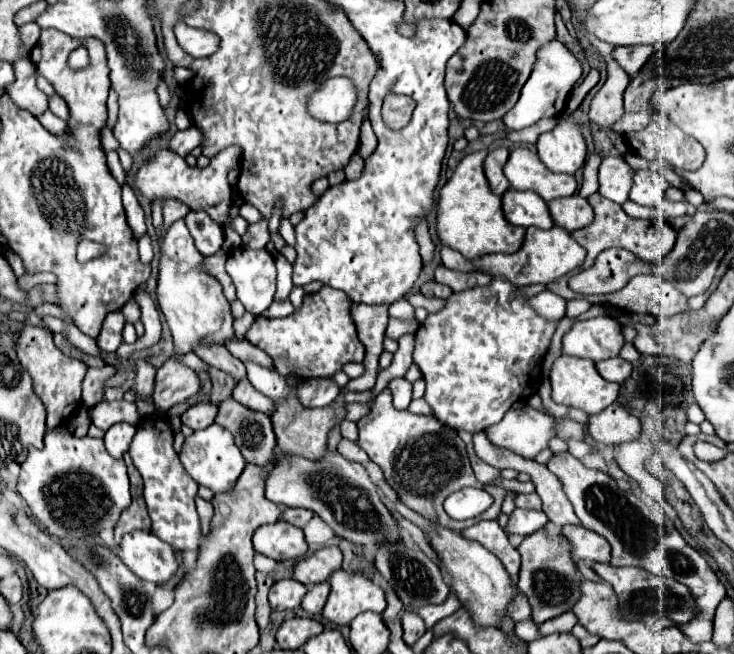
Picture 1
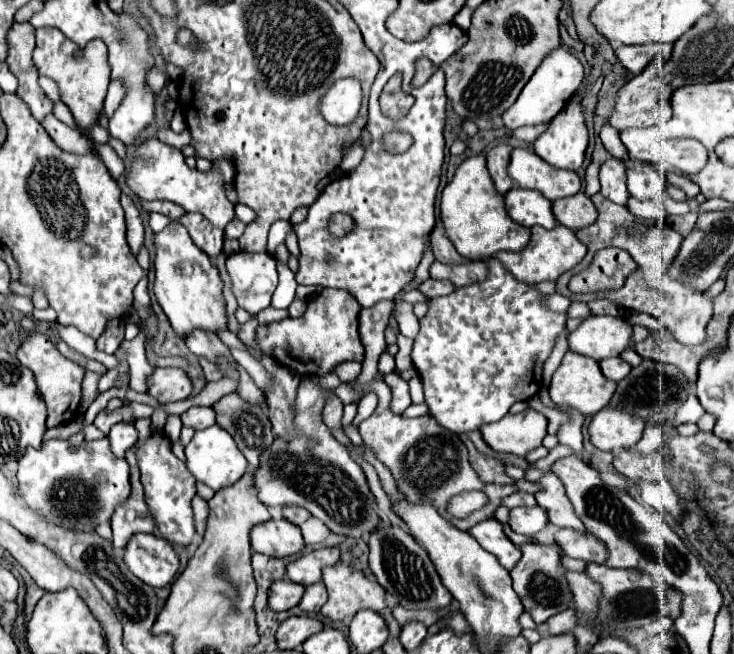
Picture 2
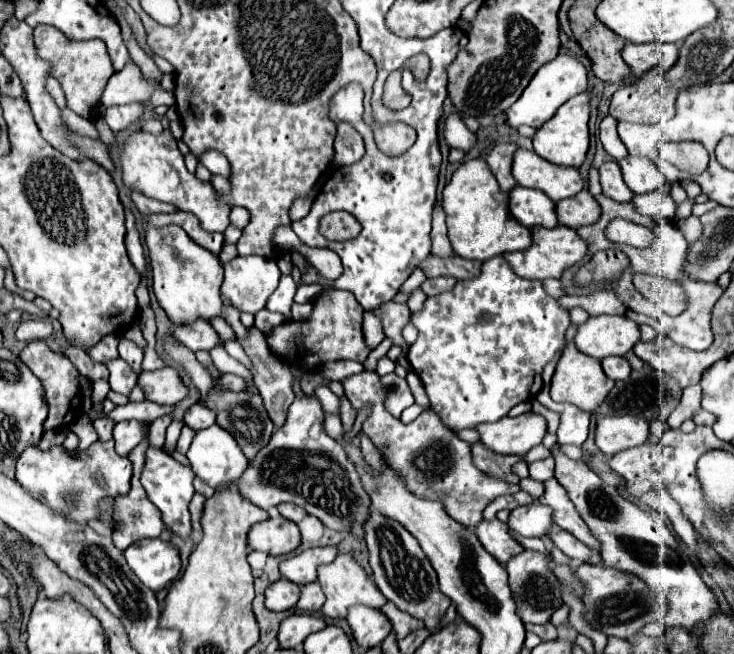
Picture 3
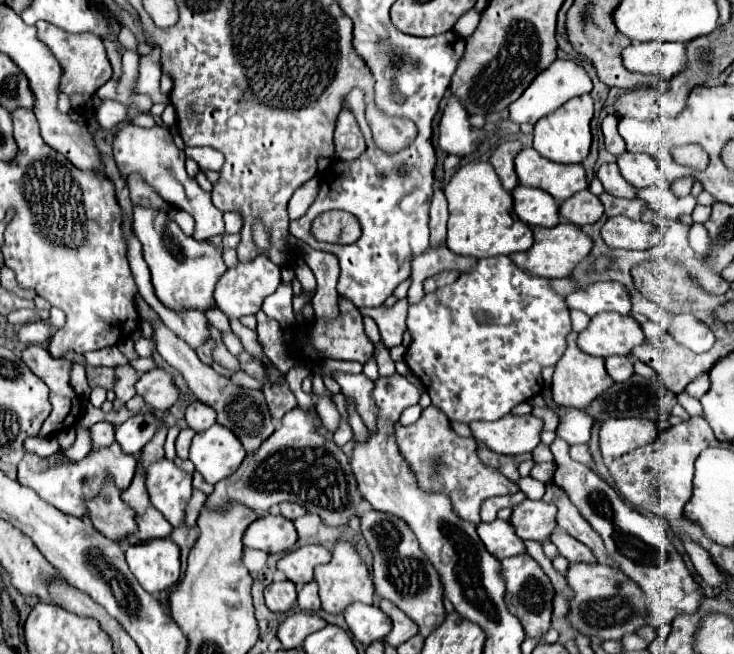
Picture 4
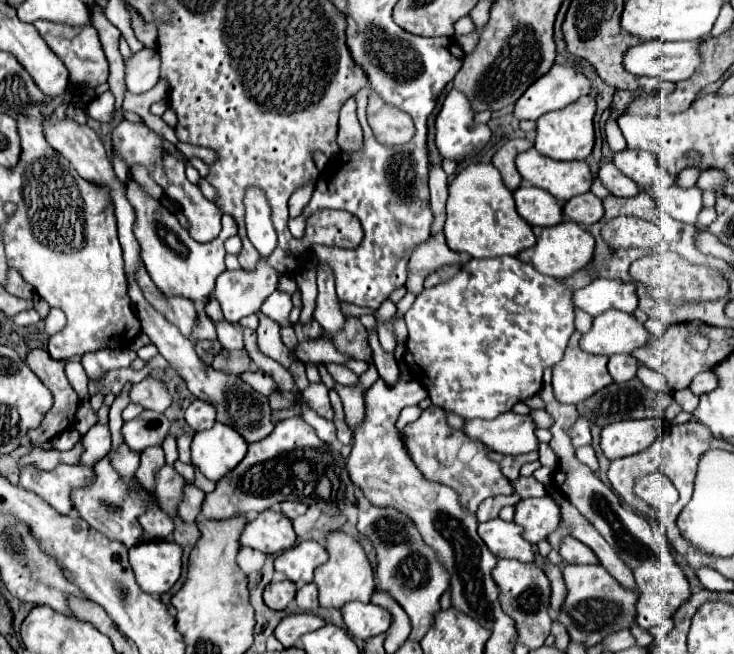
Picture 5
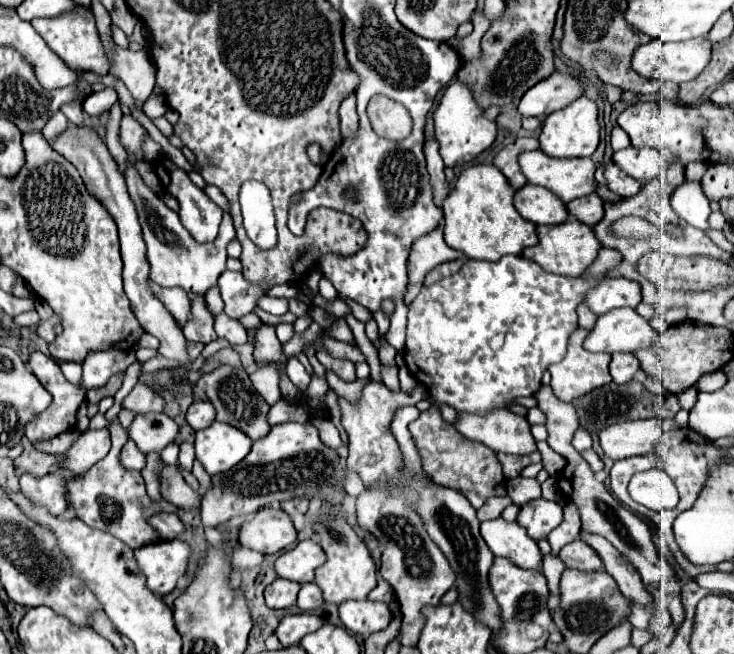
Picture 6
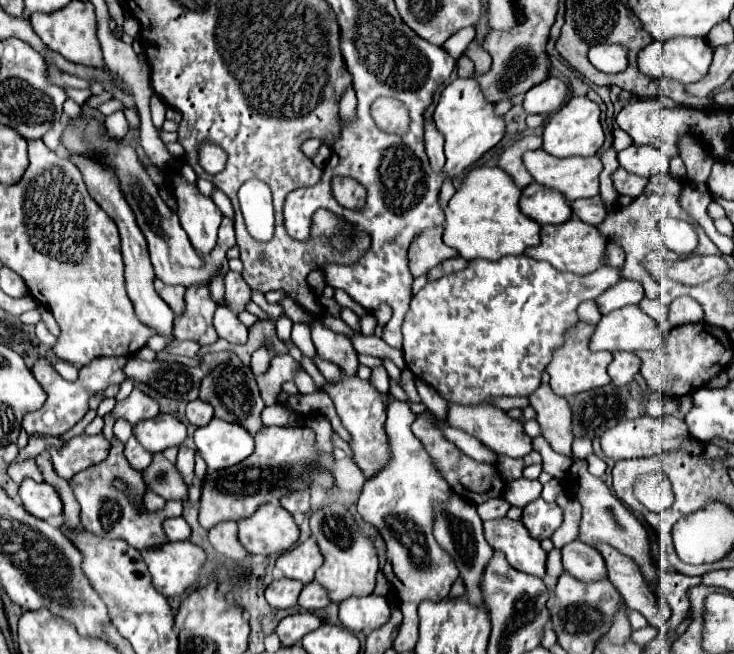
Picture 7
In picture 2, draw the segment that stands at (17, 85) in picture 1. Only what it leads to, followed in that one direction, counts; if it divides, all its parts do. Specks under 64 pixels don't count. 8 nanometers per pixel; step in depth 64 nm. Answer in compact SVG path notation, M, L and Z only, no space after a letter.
M30 22L14 24L8 34L10 54L8 54L8 66L18 78L18 90L16 96L28 104L32 116L42 122L46 114L52 112L52 100L42 92L38 86L38 68L32 62L32 50L34 50L34 28Z

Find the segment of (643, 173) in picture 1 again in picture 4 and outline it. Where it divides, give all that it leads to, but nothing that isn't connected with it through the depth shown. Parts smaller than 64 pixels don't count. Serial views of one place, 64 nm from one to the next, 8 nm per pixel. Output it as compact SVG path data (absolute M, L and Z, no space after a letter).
M626 152L626 154L618 156L616 164L618 164L624 180L628 180L638 190L652 186L658 178L658 164L648 154Z

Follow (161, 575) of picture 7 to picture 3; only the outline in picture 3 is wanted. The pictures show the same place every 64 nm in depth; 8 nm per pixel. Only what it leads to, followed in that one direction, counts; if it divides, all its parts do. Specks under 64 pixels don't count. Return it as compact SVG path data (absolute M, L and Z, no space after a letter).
M144 538L124 550L130 570L150 590L168 588L180 572L178 550L166 538Z

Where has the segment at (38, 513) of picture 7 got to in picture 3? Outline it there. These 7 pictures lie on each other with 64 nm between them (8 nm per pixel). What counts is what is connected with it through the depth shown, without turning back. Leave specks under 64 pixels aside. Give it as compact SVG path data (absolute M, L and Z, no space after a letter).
M94 442L84 452L68 452L64 446L52 446L48 450L26 448L18 458L16 480L28 490L34 500L40 500L60 516L86 524L100 518L100 500L128 494L132 478L132 464L128 458L118 456L114 442Z

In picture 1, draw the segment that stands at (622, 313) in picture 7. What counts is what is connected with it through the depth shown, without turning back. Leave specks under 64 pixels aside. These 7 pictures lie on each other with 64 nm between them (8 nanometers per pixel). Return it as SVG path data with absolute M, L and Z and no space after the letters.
M612 316L576 322L562 338L562 354L594 362L618 356L624 344L622 326Z

